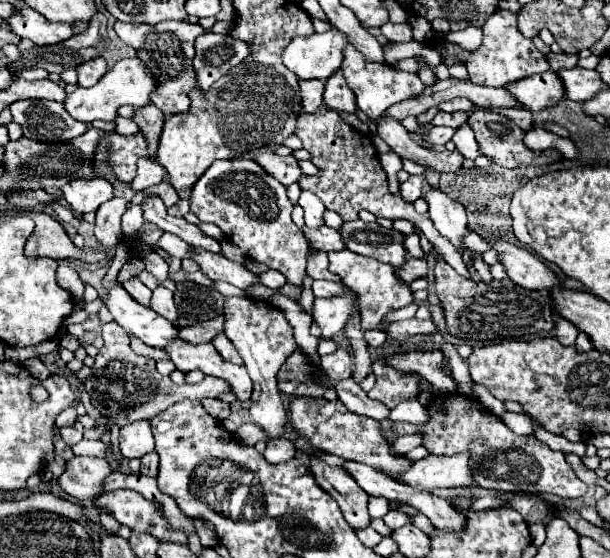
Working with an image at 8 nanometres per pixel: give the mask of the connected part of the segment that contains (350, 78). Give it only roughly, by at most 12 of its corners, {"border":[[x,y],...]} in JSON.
{"border":[[347,45],[341,69],[371,119],[421,95],[417,73],[368,62]]}

